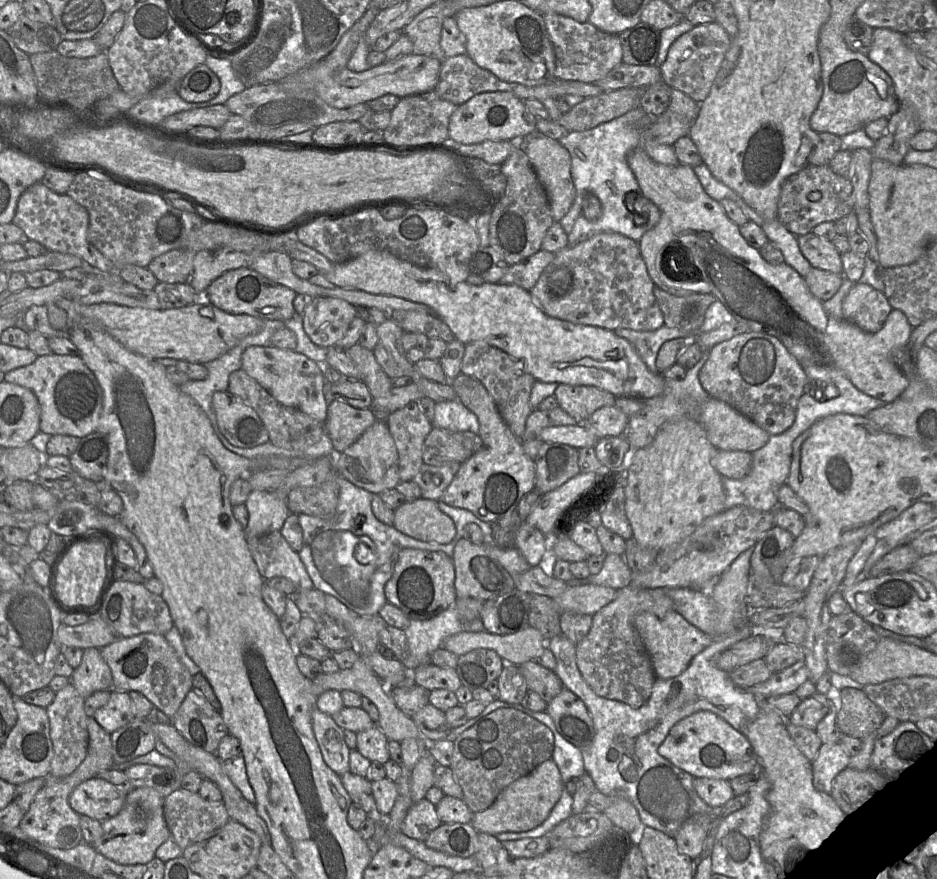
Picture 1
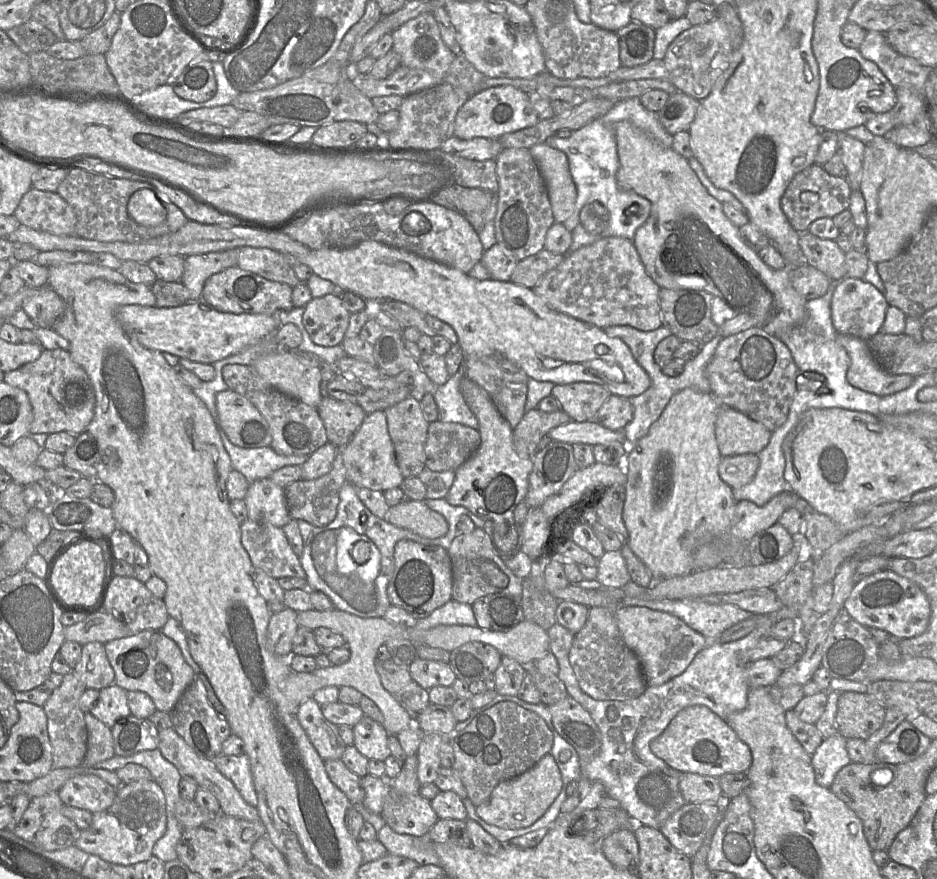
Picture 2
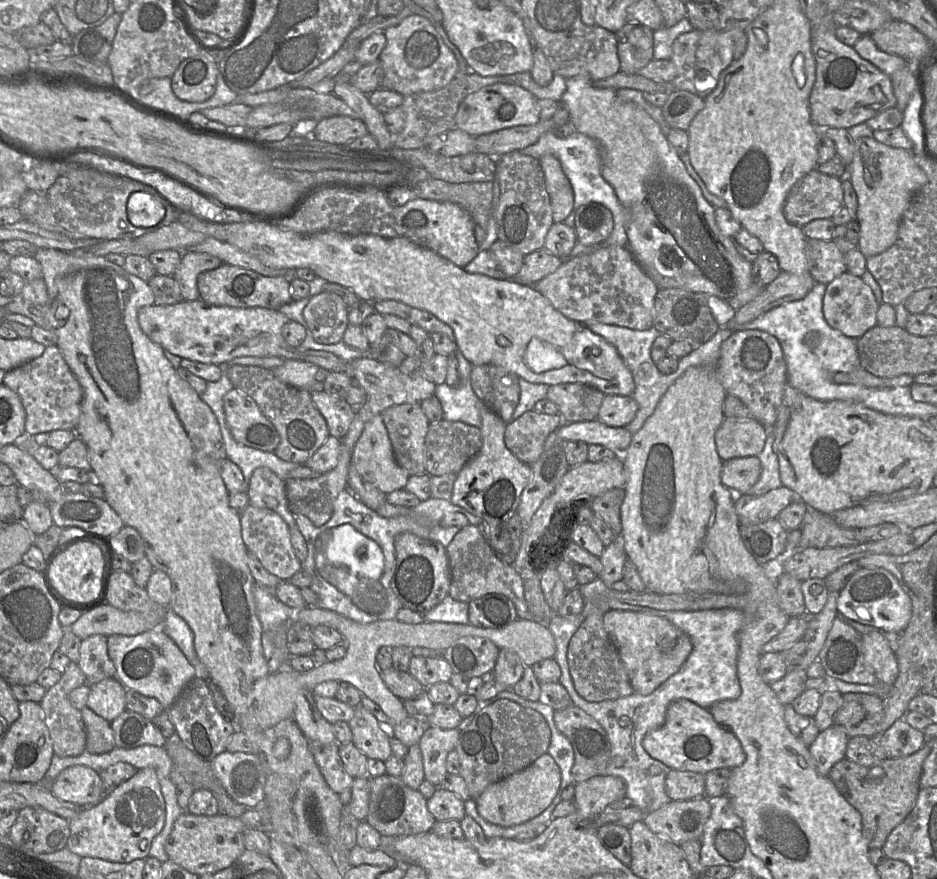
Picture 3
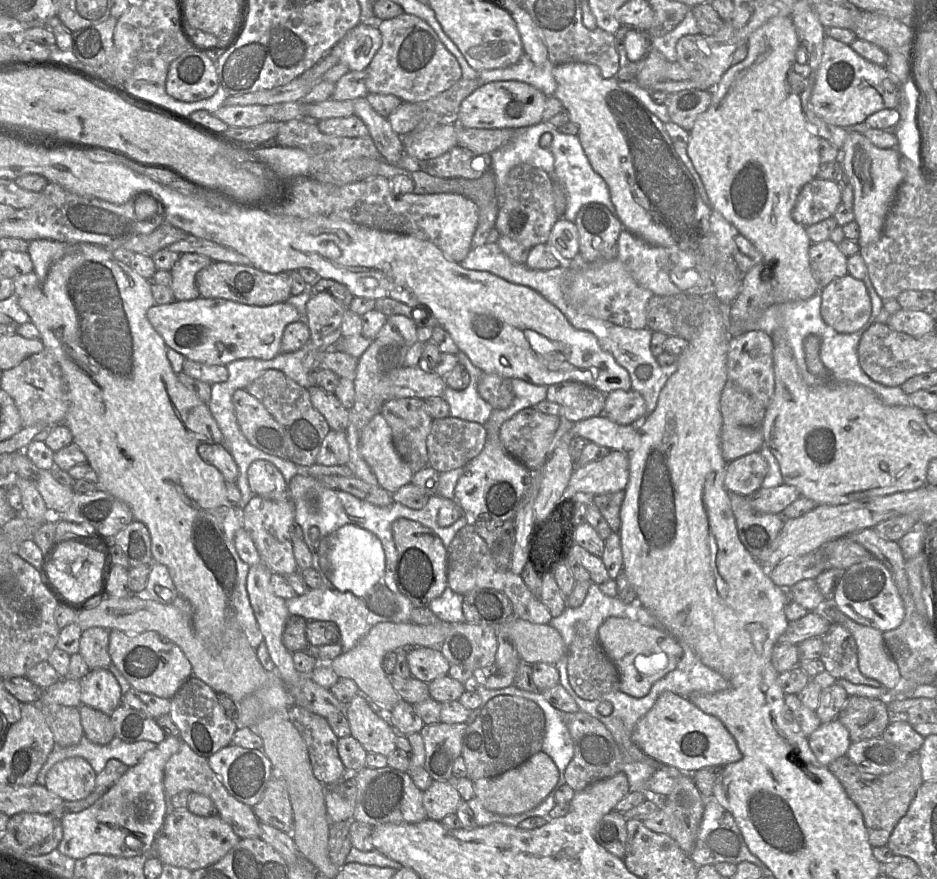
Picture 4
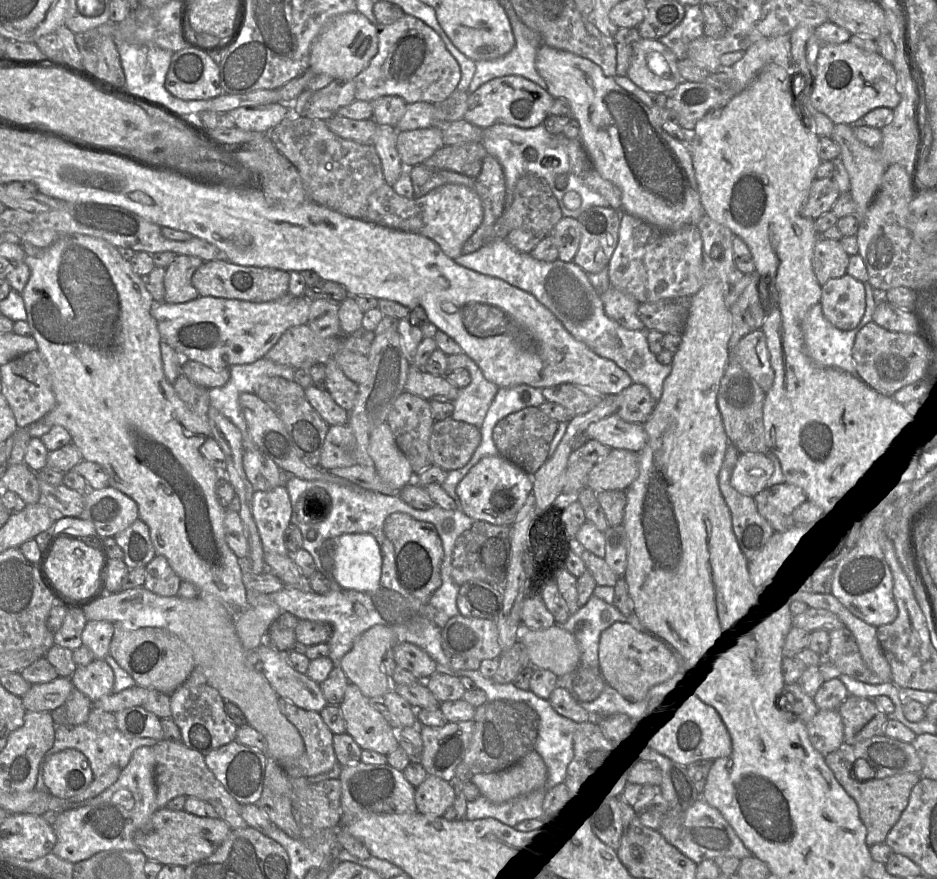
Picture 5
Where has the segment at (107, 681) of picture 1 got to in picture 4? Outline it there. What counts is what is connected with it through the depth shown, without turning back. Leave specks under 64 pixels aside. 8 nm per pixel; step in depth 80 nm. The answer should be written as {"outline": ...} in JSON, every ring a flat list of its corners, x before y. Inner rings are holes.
{"outline":[[92,627,84,630,80,638,79,653,90,670,108,669,112,663,109,647,110,630,102,627]]}

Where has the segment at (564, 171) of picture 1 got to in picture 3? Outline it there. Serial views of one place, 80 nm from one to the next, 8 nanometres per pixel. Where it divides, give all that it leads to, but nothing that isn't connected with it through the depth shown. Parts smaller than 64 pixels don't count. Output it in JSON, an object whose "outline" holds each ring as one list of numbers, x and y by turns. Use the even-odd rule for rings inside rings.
{"outline":[[552,154,539,158,544,173,546,190,550,197,554,222,563,222,573,208,573,189,560,161]]}

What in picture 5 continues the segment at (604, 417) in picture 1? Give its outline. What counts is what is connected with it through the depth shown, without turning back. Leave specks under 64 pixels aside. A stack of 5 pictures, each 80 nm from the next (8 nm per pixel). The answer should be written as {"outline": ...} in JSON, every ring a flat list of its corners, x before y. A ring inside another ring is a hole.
{"outline":[[632,383,619,393,619,408,615,414,626,422,643,424,656,403,646,386]]}

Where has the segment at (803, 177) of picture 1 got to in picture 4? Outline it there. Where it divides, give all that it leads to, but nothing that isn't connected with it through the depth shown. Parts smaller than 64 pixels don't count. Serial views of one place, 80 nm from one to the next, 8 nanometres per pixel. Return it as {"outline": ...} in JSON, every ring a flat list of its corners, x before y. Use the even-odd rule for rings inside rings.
{"outline":[[814,178,805,184,792,209,792,219,804,227,819,223,834,216,842,203,837,182]]}

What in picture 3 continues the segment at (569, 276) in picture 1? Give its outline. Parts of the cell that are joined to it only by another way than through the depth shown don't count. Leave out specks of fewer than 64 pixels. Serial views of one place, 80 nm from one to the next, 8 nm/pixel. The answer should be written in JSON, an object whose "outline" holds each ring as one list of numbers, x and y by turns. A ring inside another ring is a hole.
{"outline":[[599,246,590,253,563,259,554,272,534,287,570,320,634,330,648,330,653,326,654,299,659,288,627,246]]}

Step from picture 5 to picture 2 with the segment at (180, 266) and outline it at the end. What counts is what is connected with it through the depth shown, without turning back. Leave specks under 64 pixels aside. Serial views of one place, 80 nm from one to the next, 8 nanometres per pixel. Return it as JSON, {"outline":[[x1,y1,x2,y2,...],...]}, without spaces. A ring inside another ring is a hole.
{"outline":[[238,248,185,257,181,282,189,292,190,301,201,298,204,284,210,276,237,266,238,257]]}

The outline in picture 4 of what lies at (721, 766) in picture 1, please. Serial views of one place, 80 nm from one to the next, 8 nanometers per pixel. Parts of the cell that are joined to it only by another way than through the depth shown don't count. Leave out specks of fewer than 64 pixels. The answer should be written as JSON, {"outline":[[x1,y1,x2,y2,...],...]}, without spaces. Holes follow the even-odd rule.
{"outline":[[670,691,663,692,652,708,636,723,632,740,650,758,666,766,677,768,685,774,692,774,707,766,725,766,742,758,735,738,717,717,703,712,688,697]]}

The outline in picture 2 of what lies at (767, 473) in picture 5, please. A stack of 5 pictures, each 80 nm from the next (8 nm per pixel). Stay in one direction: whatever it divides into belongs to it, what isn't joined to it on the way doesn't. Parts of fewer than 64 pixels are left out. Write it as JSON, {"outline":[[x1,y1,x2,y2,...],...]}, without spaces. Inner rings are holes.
{"outline":[[741,454,722,457,718,473,720,478,732,489,749,484,755,477,759,467,756,454]]}

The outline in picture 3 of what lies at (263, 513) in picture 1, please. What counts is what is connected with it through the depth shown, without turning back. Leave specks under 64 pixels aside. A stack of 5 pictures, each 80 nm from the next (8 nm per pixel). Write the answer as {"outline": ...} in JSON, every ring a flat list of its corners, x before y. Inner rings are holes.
{"outline":[[267,467,254,470,248,484,249,504,277,513,287,523,289,529,296,528,296,518,289,509,286,482]]}

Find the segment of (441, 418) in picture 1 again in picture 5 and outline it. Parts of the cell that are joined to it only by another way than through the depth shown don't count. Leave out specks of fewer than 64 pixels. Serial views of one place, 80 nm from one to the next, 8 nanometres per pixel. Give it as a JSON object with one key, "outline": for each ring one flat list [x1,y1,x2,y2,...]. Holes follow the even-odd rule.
{"outline":[[468,359,466,369,470,374,470,383,459,389,452,401,454,410,451,418,480,428,500,387,488,381,472,359]]}

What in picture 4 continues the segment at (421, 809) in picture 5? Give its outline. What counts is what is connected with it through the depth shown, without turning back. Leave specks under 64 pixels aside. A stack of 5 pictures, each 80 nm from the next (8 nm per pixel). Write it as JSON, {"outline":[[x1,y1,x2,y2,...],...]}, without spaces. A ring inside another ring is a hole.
{"outline":[[433,781,423,792,427,818,439,822,449,814,456,814,461,801,458,791,447,781]]}

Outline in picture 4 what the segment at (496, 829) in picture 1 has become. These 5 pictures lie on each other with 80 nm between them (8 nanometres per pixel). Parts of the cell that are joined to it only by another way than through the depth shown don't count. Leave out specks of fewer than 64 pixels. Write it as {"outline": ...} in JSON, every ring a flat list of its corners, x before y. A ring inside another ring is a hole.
{"outline":[[542,750,525,762,499,776,481,778,473,782,475,796,483,807,492,813,510,816,529,811,538,806,557,789,559,770,552,758]]}

